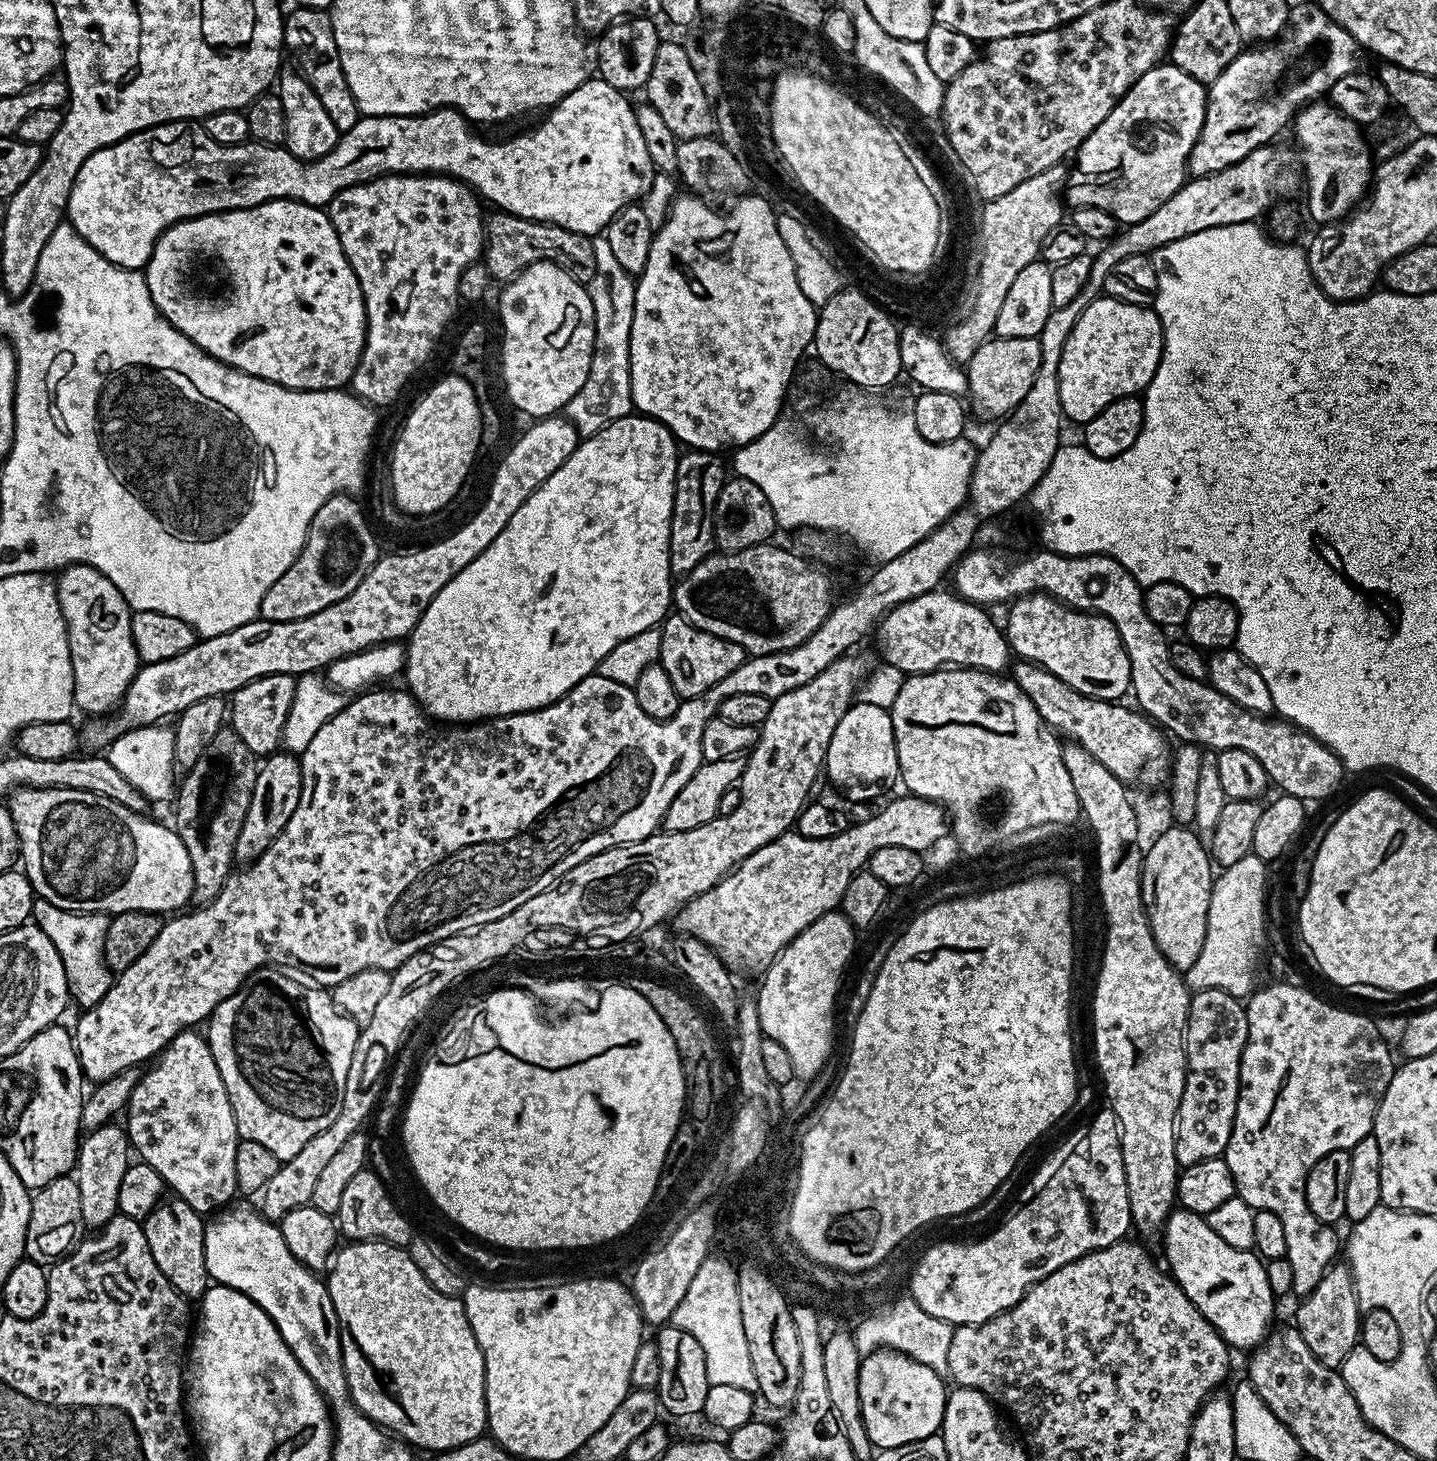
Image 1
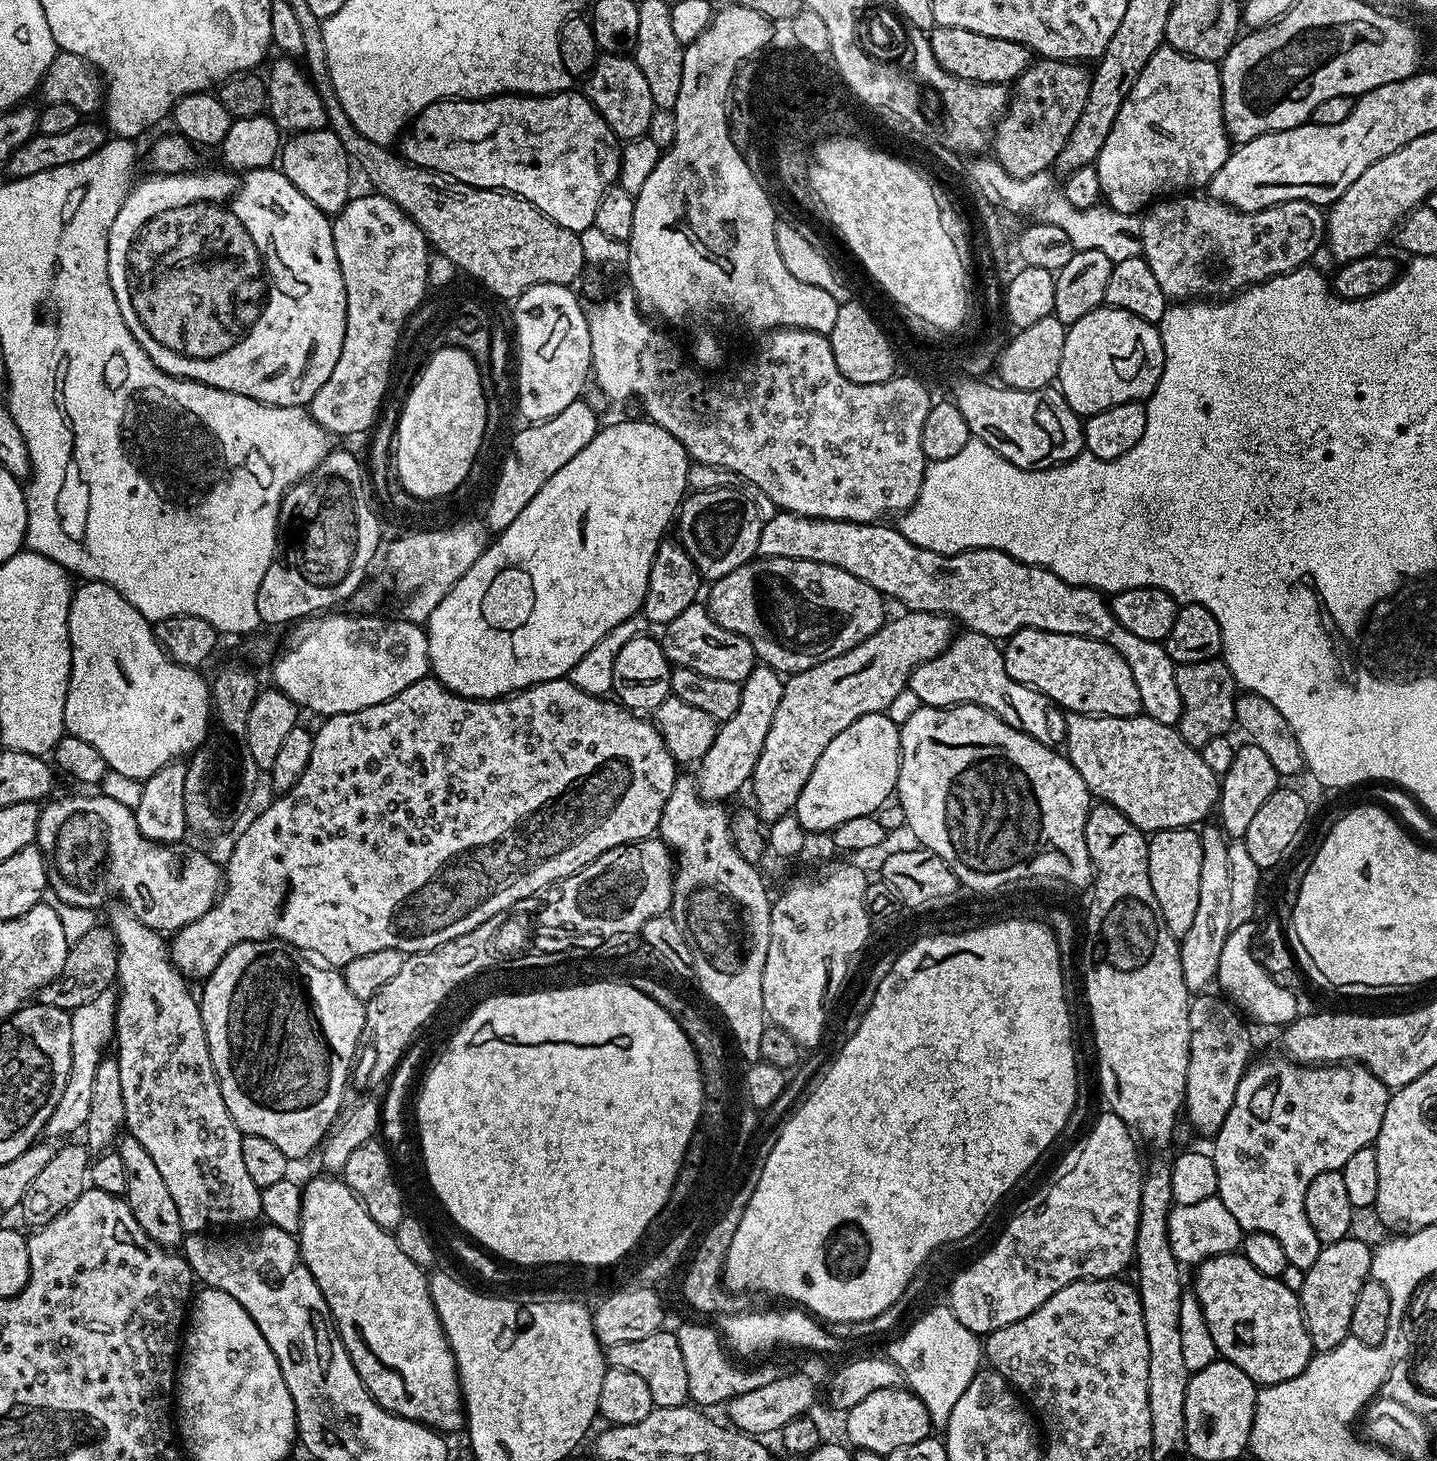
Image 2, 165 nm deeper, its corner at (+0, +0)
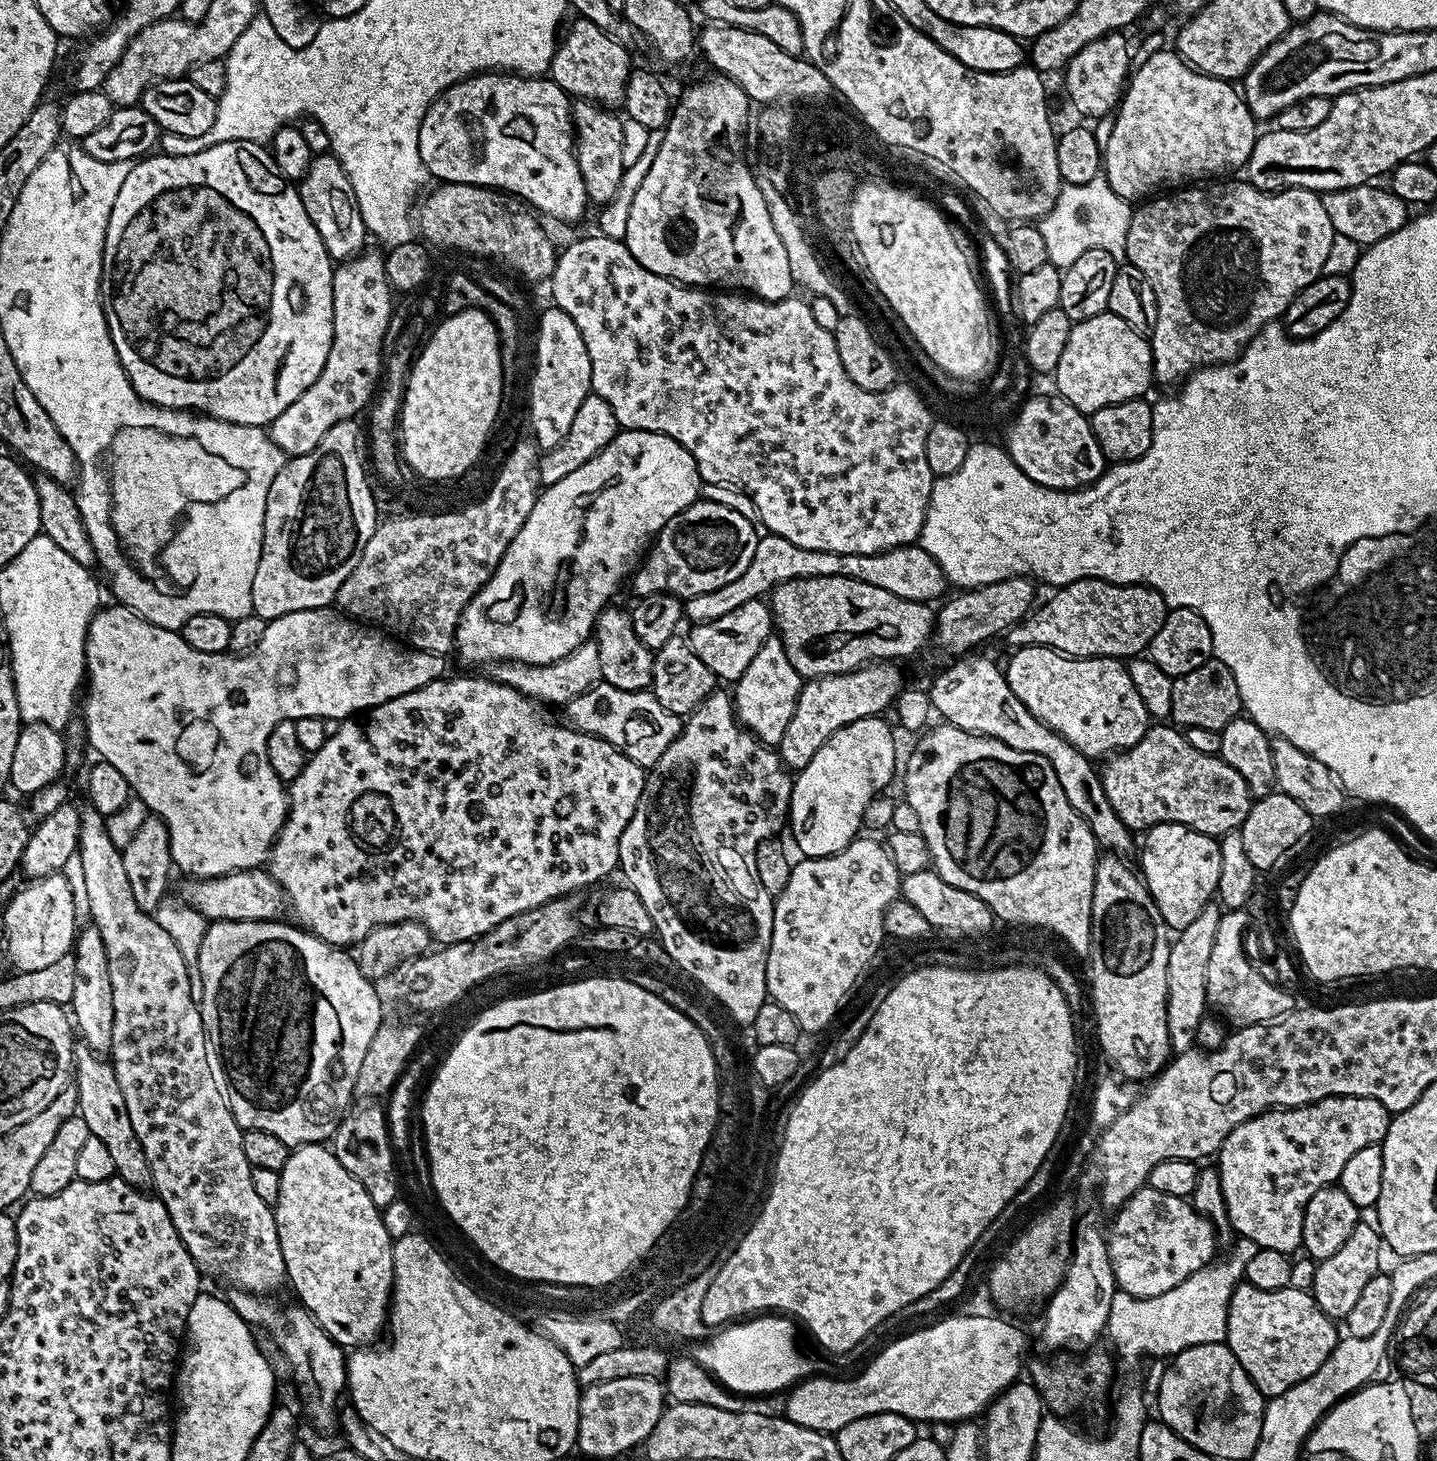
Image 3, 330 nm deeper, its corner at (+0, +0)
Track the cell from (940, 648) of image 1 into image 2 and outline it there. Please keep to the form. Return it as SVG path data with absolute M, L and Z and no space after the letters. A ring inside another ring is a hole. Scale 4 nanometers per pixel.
M961 631L952 645L930 662L918 666L908 679L908 687L918 694L921 705L930 708L950 708L953 704L980 704L996 716L1043 744L1055 745L1058 732L1052 729L1053 705L1036 688L1014 682L1006 674L1001 645L989 636Z

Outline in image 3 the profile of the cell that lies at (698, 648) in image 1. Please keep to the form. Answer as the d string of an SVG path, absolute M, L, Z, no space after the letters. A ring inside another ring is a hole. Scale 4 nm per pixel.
M759 599L746 602L746 606L738 606L738 610L730 610L730 614L722 614L722 618L714 618L714 622L697 624L691 630L693 632L687 633L686 639L694 654L698 654L698 658L702 658L702 662L706 662L706 666L710 666L710 670L714 670L714 674L721 681L735 682L742 678L742 674L746 674L746 666L750 666L754 654L762 650L762 642L766 642L766 638L773 635L774 621L771 607L763 599Z

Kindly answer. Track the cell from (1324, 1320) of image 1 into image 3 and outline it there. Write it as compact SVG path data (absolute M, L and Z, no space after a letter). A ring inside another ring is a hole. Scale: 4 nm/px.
M1361 1222L1354 1226L1354 1234L1346 1238L1346 1242L1330 1258L1319 1261L1314 1274L1314 1282L1310 1289L1316 1304L1327 1316L1333 1320L1343 1321L1346 1314L1350 1314L1354 1302L1360 1297L1366 1282L1374 1278L1381 1271L1380 1248L1382 1249L1382 1237L1371 1223Z

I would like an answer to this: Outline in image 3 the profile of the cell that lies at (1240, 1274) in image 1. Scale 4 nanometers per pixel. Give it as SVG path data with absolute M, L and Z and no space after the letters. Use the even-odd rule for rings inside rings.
M1241 1282L1237 1284L1234 1294L1230 1298L1228 1307L1228 1321L1222 1329L1226 1337L1228 1349L1238 1358L1242 1370L1254 1382L1254 1386L1266 1398L1281 1396L1286 1390L1290 1390L1298 1382L1308 1380L1326 1358L1334 1350L1338 1339L1337 1321L1327 1316L1316 1304L1316 1299L1311 1291L1303 1292L1297 1288L1283 1288L1282 1290L1258 1290L1258 1286Z

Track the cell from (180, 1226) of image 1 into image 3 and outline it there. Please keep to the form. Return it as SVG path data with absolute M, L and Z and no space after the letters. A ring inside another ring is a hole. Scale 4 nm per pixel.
M82 1042L77 1043L74 1048L74 1087L78 1094L78 1114L86 1122L90 1134L110 1149L116 1175L135 1188L147 1189L152 1183L150 1162L146 1162L146 1150L142 1150L142 1142L138 1142L138 1134L134 1134L134 1125L130 1123L130 1114L126 1114L126 1102L111 1059L90 1051Z

